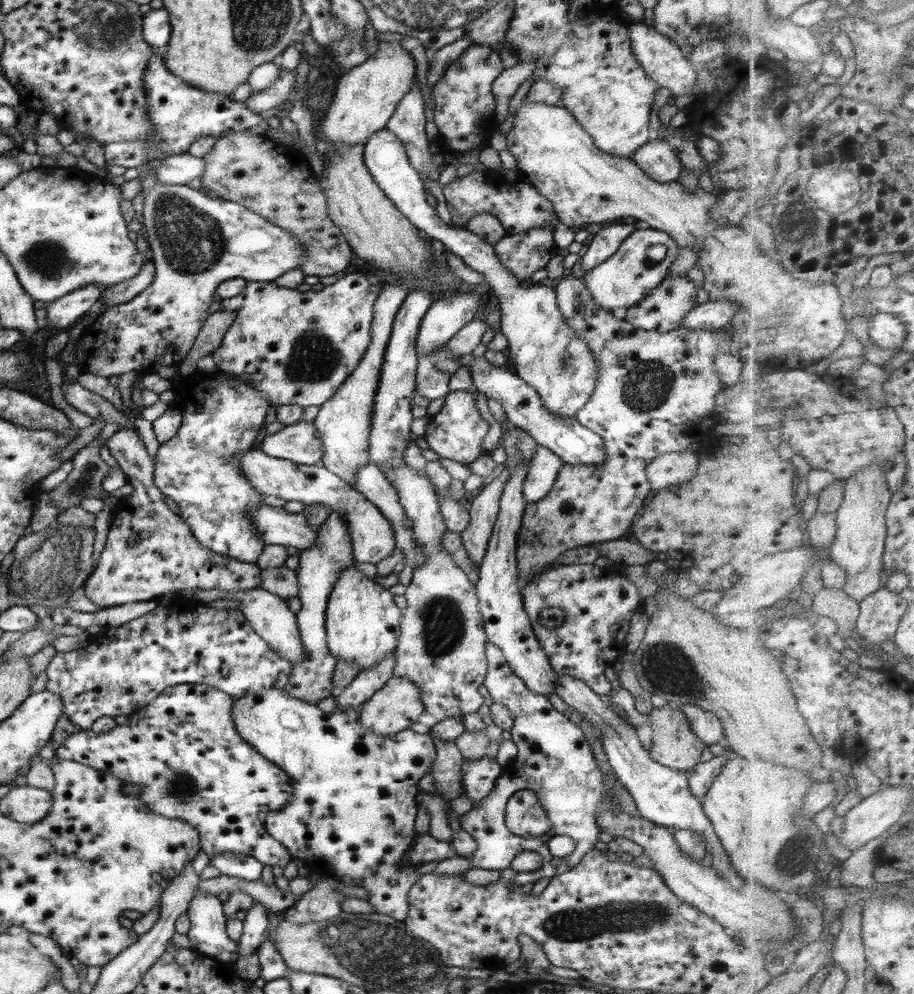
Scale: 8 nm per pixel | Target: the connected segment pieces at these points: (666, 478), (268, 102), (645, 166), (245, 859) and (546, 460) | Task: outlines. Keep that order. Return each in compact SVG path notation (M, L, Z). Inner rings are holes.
M693 449L664 453L646 465L647 478L653 491L692 480L698 470L698 455Z
M280 67L278 77L268 88L260 92L255 92L248 98L246 107L254 113L260 113L270 108L280 106L282 102L294 99L294 88L296 88L296 69L284 69Z
M649 141L645 146L638 148L631 160L655 182L678 182L683 171L668 142Z
M234 852L216 854L210 858L209 864L216 867L221 874L250 880L250 882L260 879L265 865L252 856L234 854Z
M544 446L536 447L523 482L524 500L527 503L538 502L548 495L564 464L562 458L552 450Z

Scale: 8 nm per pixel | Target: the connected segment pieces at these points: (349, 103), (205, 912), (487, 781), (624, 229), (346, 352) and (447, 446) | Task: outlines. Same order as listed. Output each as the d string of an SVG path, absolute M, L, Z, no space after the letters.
M368 26L366 39L376 39L378 50L360 65L340 74L326 117L320 121L323 138L334 145L364 145L372 134L386 129L398 103L416 80L416 61L398 41L378 40L376 29Z
M200 894L190 900L187 910L190 928L186 936L200 954L232 965L239 960L240 945L226 933L223 902L216 895Z
M490 758L465 760L462 763L462 787L474 807L478 806L496 788L496 782L503 778L503 767Z
M612 223L610 226L597 227L587 253L582 257L582 272L596 269L600 262L606 262L636 228L638 226L635 224L627 223Z
M353 268L352 271L348 272L342 278L338 279L334 284L326 285L320 291L308 290L308 291L298 291L297 289L289 289L276 285L273 282L253 282L248 281L244 290L233 296L232 298L221 299L219 310L228 310L236 314L234 321L228 327L226 334L224 334L221 345L212 351L212 358L214 358L217 368L221 372L228 372L232 374L232 377L238 378L242 374L248 374L248 384L254 386L256 390L260 390L264 394L264 398L270 400L269 404L272 407L297 405L302 407L309 406L323 406L324 402L332 398L333 394L344 384L344 381L350 376L353 370L356 370L356 366L360 364L360 358L364 356L364 352L368 350L370 346L370 340L372 340L372 335L370 330L372 330L372 318L374 316L374 302L378 298L378 294L381 287L375 282L369 282L368 276L364 273L358 274Z
M464 390L450 391L444 400L444 406L438 414L431 417L423 437L430 450L434 450L442 458L450 458L469 465L483 454L482 439L486 436L490 425L478 412L474 393Z

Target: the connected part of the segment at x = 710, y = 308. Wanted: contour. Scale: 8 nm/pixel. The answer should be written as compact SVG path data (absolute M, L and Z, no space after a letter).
M710 300L692 307L686 313L682 328L690 330L719 330L729 327L729 322L736 316L738 306L730 300Z

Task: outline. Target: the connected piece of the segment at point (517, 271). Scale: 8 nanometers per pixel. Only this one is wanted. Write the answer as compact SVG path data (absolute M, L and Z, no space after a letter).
M532 227L523 233L506 235L493 244L494 252L501 266L507 269L518 283L524 283L538 270L545 269L548 261L559 252L553 240L553 231L548 228Z

